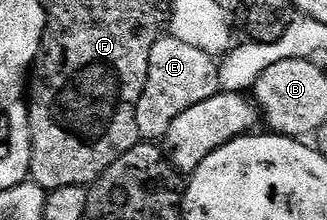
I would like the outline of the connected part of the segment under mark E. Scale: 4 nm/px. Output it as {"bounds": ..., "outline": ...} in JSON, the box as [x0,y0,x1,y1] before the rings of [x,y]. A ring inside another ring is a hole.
{"bounds":[135,35,219,142],"outline":[[[160,35],[151,47],[149,74],[135,107],[140,137],[147,142],[162,141],[169,126],[173,126],[174,120],[181,118],[189,106],[197,106],[197,102],[203,102],[218,91],[219,65],[216,57],[205,54],[205,50],[197,50],[197,46],[188,46],[176,36]]]}

